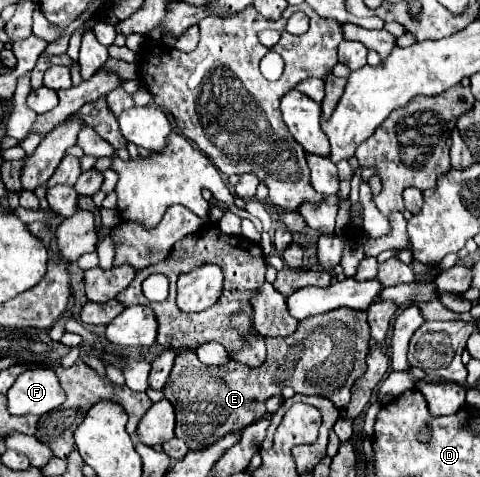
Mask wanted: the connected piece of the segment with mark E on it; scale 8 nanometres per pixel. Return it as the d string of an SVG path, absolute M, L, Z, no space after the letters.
M342 307L298 321L296 331L288 337L266 337L264 341L268 357L262 367L256 369L232 361L224 365L204 365L190 349L178 353L162 393L176 413L176 437L190 449L212 445L218 437L230 433L230 429L240 429L262 417L264 401L272 395L280 395L284 381L294 387L296 393L320 395L330 399L338 409L344 409L350 401L352 383L366 371L370 327L366 311Z

